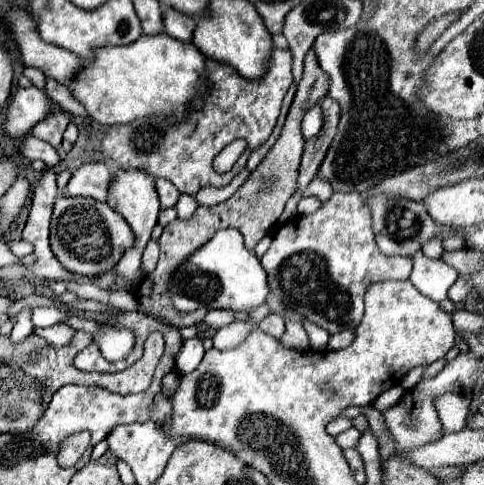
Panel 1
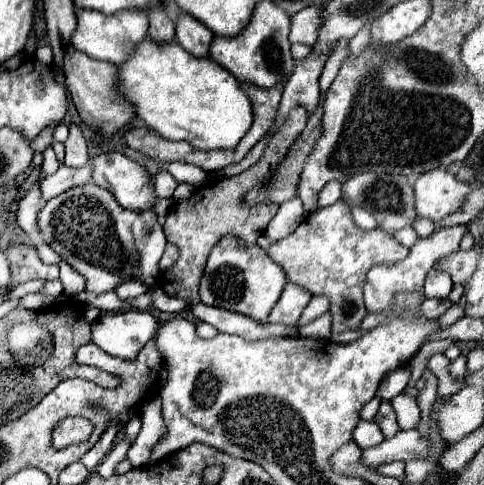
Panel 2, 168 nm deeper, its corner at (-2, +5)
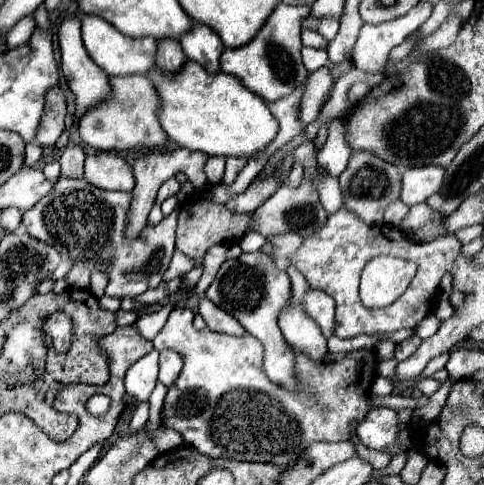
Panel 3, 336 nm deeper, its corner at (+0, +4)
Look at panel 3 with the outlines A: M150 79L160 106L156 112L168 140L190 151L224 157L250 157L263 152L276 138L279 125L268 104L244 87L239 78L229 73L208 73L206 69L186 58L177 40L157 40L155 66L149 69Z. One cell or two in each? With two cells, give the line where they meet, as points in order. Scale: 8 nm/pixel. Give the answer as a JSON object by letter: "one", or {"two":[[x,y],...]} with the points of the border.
{"A":{"two":[[186,58],[180,68],[172,73],[155,67]]}}

